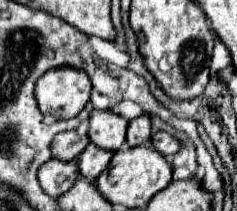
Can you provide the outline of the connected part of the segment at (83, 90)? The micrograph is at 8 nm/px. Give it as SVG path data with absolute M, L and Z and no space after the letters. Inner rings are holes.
M53 68L35 84L39 110L57 120L75 118L89 102L91 80L83 70Z

